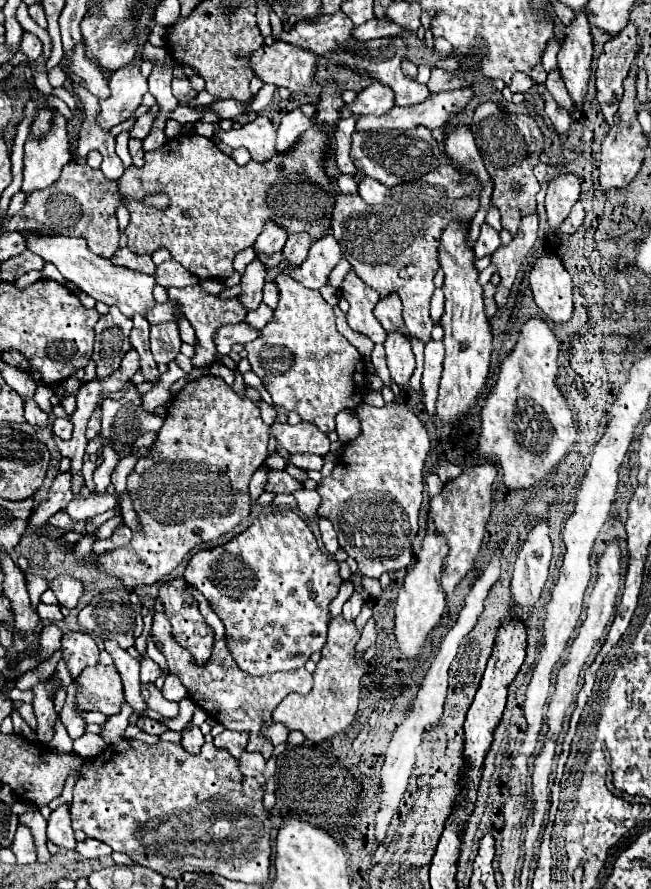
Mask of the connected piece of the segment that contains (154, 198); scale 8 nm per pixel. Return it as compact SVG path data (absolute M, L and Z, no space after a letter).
M150 194L150 196L144 200L144 204L146 204L146 206L152 206L152 208L158 208L158 210L166 210L166 208L170 206L166 194Z

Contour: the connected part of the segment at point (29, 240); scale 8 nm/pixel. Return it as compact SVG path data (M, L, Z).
M32 230L20 232L26 240L26 248L34 254L38 254L44 262L54 264L60 274L68 280L74 282L80 290L84 290L88 296L92 296L98 302L104 302L106 306L118 306L120 312L124 312L128 318L132 318L134 314L146 314L148 308L152 308L154 296L152 296L152 288L154 288L154 276L142 274L142 272L134 272L122 266L114 266L108 258L100 258L96 254L92 254L86 246L84 238L72 238L72 236L62 236L62 234L36 234Z

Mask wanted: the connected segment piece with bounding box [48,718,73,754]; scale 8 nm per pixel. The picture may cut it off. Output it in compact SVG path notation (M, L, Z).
M59 718L55 723L53 739L48 743L48 747L60 754L73 752L73 740L69 737Z

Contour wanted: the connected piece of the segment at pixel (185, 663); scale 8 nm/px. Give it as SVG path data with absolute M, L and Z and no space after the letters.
M188 586L188 592L196 598L200 614L204 616L204 620L208 622L208 626L212 626L212 630L214 630L214 648L212 648L212 654L210 654L208 662L206 662L204 666L192 662L192 656L190 656L184 648L178 650L178 648L166 646L166 638L164 638L164 636L156 636L156 638L154 638L154 644L156 644L156 646L158 646L158 644L162 646L160 650L162 650L162 654L166 656L168 666L170 666L170 660L172 660L172 668L178 670L178 676L182 678L182 684L188 688L190 698L192 698L192 702L194 702L196 706L200 706L212 720L216 720L218 724L222 724L226 730L246 732L246 734L250 736L250 738L248 738L248 744L246 744L246 752L260 752L264 758L270 758L274 746L272 746L272 742L270 742L268 738L264 738L262 730L272 724L272 710L274 710L288 694L292 694L292 692L296 692L296 694L308 694L308 692L312 690L312 674L310 674L306 668L296 668L296 670L274 672L274 674L266 674L266 676L250 676L250 674L246 674L244 670L240 670L238 666L234 668L234 658L232 658L232 654L230 654L230 650L228 650L228 646L226 646L226 630L224 630L224 624L220 622L220 618L218 618L218 616L214 614L214 610L210 608L208 600L206 600L198 590L194 590L192 586Z

